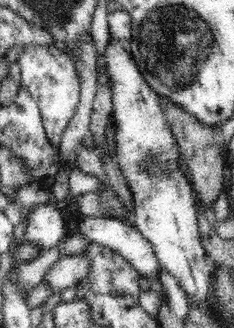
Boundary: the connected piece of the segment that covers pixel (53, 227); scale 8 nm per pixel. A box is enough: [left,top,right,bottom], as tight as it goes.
[24,198,65,254]

